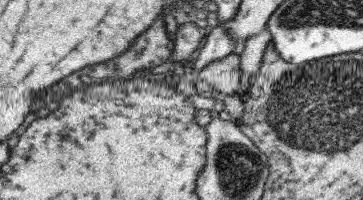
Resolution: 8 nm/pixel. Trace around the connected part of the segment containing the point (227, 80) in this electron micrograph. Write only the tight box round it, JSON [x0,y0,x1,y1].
[194,53,239,94]

